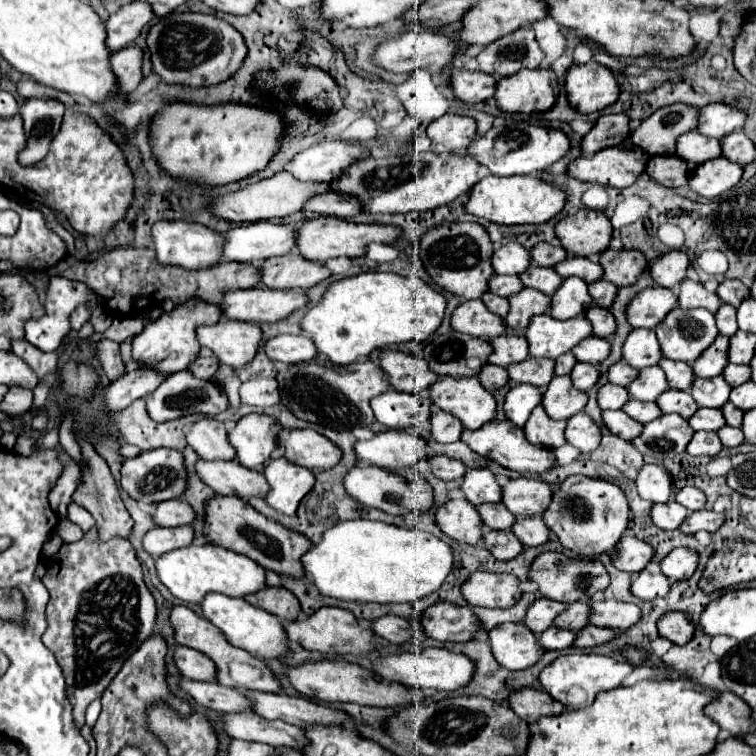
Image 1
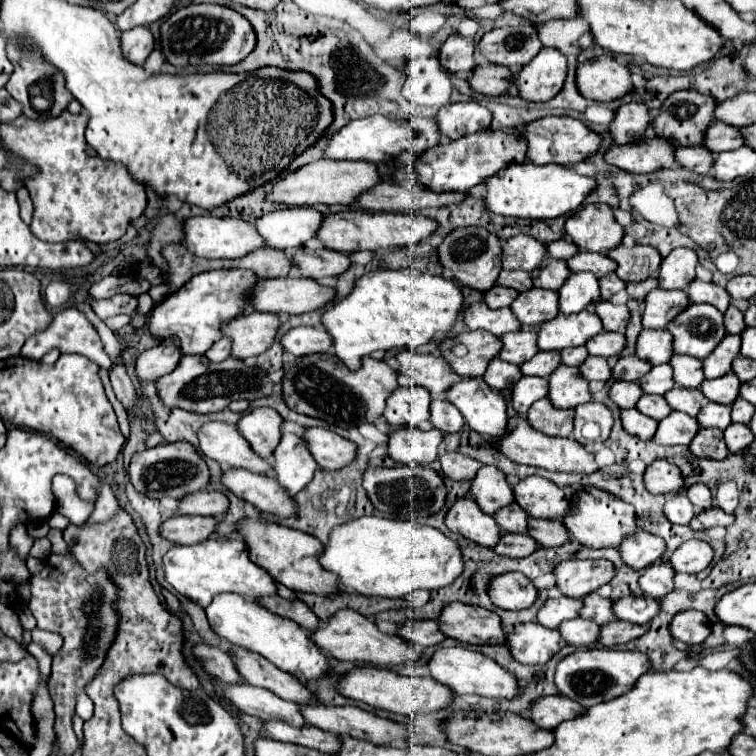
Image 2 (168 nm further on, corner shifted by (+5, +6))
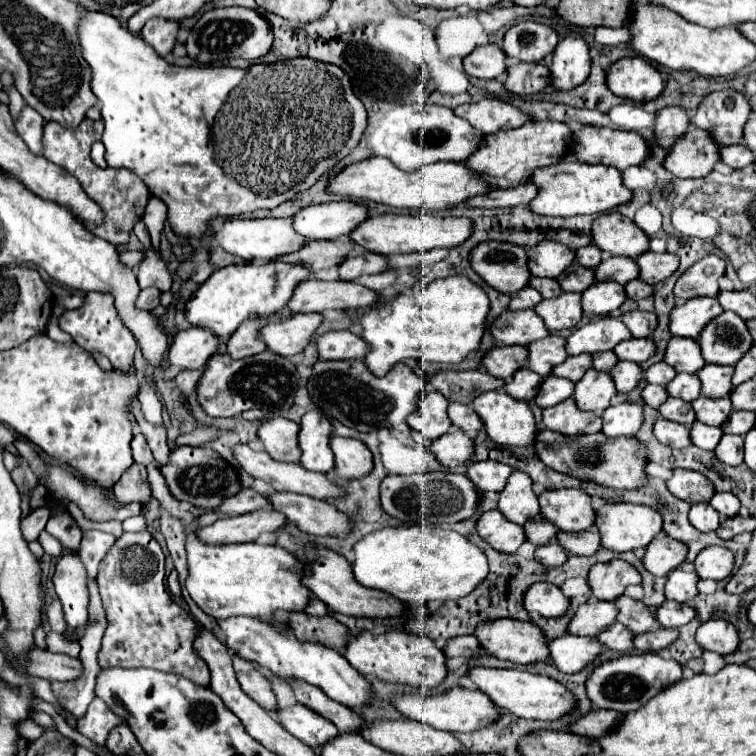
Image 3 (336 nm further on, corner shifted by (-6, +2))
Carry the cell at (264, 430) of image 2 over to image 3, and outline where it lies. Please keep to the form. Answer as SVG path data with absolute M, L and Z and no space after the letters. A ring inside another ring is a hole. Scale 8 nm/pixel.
M274 417L260 425L258 437L272 459L300 463L302 451L298 447L298 431L300 431L298 423L284 417Z

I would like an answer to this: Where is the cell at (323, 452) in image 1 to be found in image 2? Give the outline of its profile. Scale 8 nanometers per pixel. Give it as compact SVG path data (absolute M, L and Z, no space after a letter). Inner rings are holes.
M309 427L303 433L303 439L321 469L335 471L345 467L355 457L355 447L351 441L339 437L337 433L323 427Z

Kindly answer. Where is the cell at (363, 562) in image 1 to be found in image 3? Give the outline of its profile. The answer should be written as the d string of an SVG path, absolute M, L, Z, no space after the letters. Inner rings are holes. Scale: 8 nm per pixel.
M422 525L386 527L358 541L354 545L354 555L356 559L352 563L352 571L358 583L392 593L404 603L428 603L432 599L440 599L440 601L460 599L470 595L488 577L488 559L484 551L474 543L470 543L460 533L450 529L440 529L440 527L422 527Z

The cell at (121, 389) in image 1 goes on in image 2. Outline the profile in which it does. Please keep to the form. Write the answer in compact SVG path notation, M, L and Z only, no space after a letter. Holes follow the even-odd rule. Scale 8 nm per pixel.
M161 341L157 347L143 351L137 357L135 373L139 381L157 381L159 377L171 373L181 359L177 341Z

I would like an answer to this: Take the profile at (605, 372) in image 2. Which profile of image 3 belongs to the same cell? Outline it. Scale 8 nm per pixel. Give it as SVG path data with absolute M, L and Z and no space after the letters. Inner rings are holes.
M620 361L616 365L616 369L610 371L614 383L616 383L616 389L620 393L630 393L632 389L636 389L642 381L642 367L638 363L630 363L630 361Z

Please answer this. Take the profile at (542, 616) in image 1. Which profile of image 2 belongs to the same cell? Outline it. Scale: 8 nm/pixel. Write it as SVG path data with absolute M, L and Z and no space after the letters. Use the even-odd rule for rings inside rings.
M549 597L543 607L537 611L537 623L549 629L557 629L557 625L565 619L575 619L581 609L581 599L569 597Z

